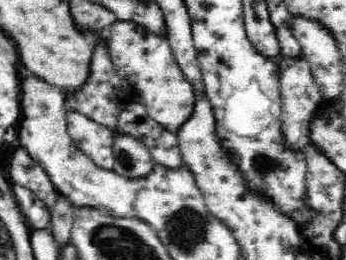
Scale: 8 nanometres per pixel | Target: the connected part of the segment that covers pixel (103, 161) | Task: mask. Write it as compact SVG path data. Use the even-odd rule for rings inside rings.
M76 111L67 114L68 134L72 142L101 168L112 170L114 165L115 137L113 129L91 121Z

